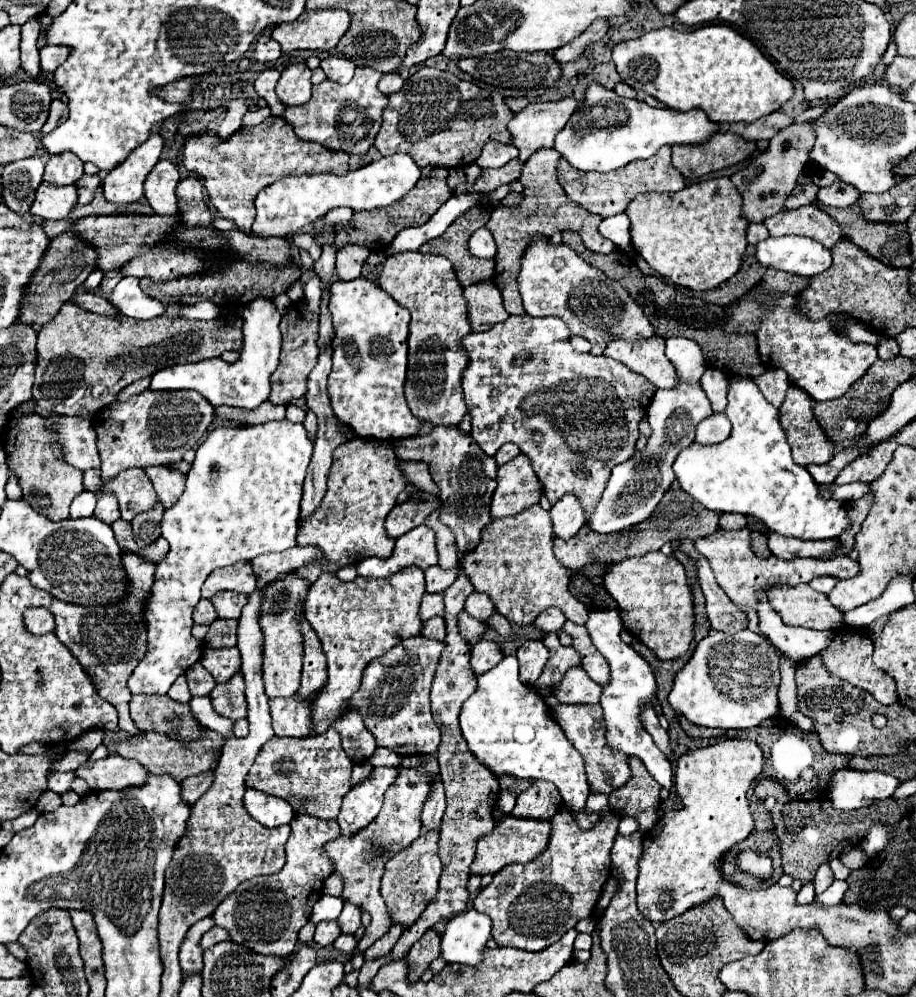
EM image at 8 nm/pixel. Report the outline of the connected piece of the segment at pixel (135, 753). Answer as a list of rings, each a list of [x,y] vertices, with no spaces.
[[[207,729],[205,737],[193,741],[191,745],[183,745],[177,737],[145,731],[145,733],[139,733],[139,735],[121,739],[119,745],[117,745],[117,755],[125,757],[125,759],[139,761],[147,769],[149,775],[169,775],[177,783],[181,783],[187,777],[201,775],[201,773],[213,769],[217,765],[217,759],[219,759],[217,753],[221,753],[223,743],[225,743],[225,737],[221,737],[219,733],[215,733],[211,729]]]

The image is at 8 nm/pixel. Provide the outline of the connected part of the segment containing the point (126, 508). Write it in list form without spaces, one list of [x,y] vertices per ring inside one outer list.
[[[125,469],[119,475],[101,481],[97,491],[113,493],[117,497],[121,519],[125,521],[131,521],[135,515],[149,511],[157,501],[155,489],[151,487],[151,481],[143,469]]]

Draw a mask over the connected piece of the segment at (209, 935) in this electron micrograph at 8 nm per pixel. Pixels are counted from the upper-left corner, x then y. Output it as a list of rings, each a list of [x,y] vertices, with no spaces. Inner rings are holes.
[[[213,927],[213,929],[209,929],[209,931],[203,935],[203,939],[201,939],[201,947],[203,947],[203,949],[209,949],[209,947],[221,943],[221,941],[227,941],[227,939],[229,939],[229,933],[227,933],[225,929],[221,929],[221,927]]]

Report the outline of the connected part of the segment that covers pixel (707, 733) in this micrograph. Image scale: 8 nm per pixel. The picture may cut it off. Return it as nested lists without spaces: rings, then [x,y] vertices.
[[[679,717],[679,721],[681,721],[681,727],[685,729],[685,733],[687,733],[687,735],[691,735],[691,737],[707,737],[707,739],[711,739],[711,737],[719,737],[719,735],[723,735],[723,731],[721,731],[721,729],[699,727],[699,725],[693,725],[691,721],[687,721],[685,717]]]

